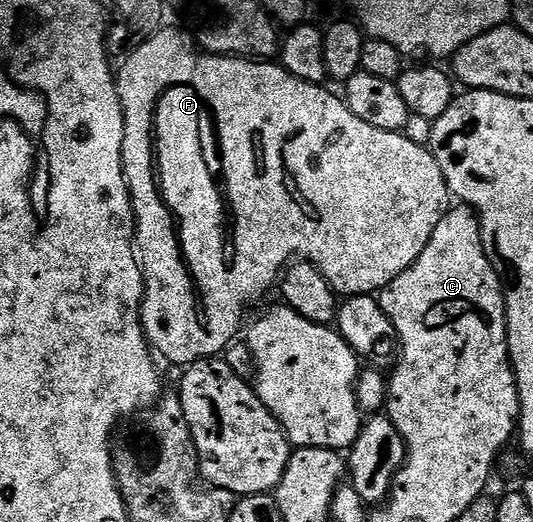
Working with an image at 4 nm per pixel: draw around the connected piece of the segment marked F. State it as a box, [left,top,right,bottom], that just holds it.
[116,29,450,365]

